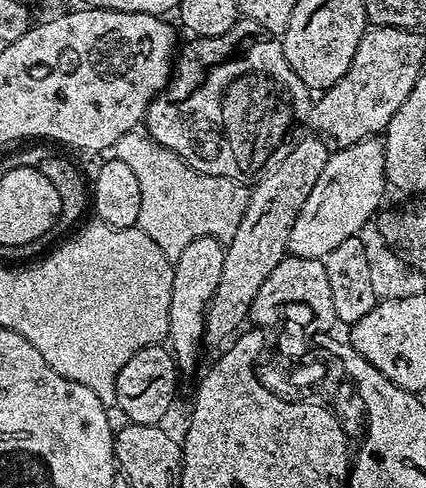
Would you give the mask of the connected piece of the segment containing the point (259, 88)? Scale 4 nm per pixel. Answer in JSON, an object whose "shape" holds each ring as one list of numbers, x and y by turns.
{"shape":[[240,22,225,34,201,36,190,42,192,44,184,48,182,45,178,53,177,75,173,83,160,92,147,108,146,135,155,140,160,148,176,152,202,176,220,176,236,180,239,184,258,181,280,155,279,147,290,138,295,123,310,117,312,89,307,88,305,82,297,78,293,66,289,66,282,39,264,28]]}

